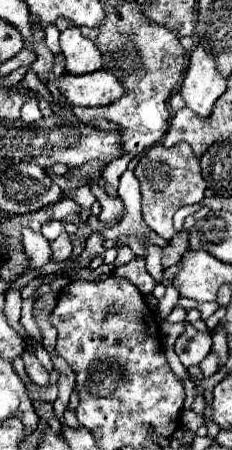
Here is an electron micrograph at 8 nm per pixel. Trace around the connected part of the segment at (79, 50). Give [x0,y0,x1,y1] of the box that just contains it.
[60,27,104,75]

